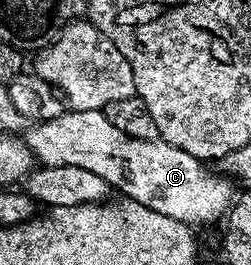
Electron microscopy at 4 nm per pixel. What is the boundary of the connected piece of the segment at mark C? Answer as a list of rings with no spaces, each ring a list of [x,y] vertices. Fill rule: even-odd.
[[[98,109],[65,111],[56,119],[33,124],[22,138],[41,166],[69,165],[82,167],[82,171],[94,171],[94,175],[102,175],[113,190],[121,189],[127,200],[142,203],[142,207],[150,211],[170,215],[193,227],[208,225],[220,216],[221,220],[234,201],[231,183],[211,173],[208,170],[211,168],[197,157],[186,155],[186,151],[162,140],[147,141],[122,135]]]

